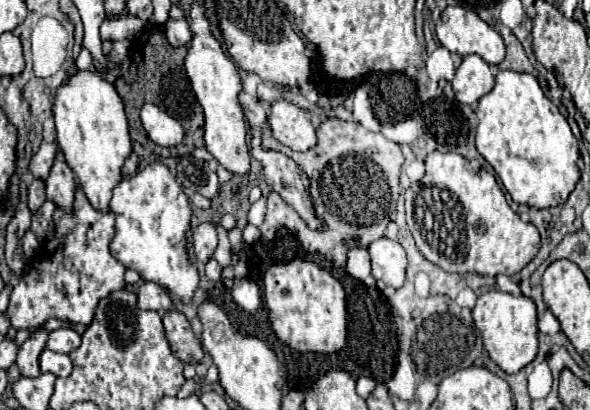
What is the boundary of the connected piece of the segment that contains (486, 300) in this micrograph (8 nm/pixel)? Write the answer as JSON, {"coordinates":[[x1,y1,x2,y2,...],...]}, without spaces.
{"coordinates":[[488,290,478,296,478,302,472,310,472,318,474,318,474,326,482,334,484,350,506,374,520,372,536,358,536,352,538,352,536,304,530,298]]}

